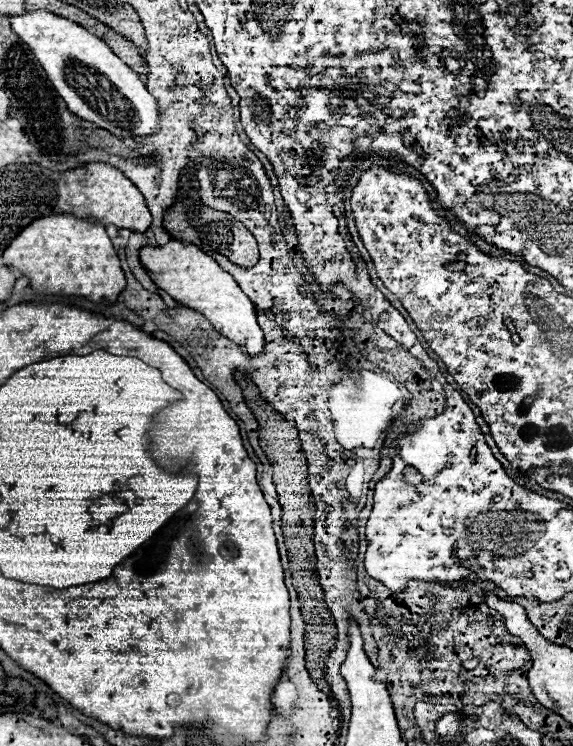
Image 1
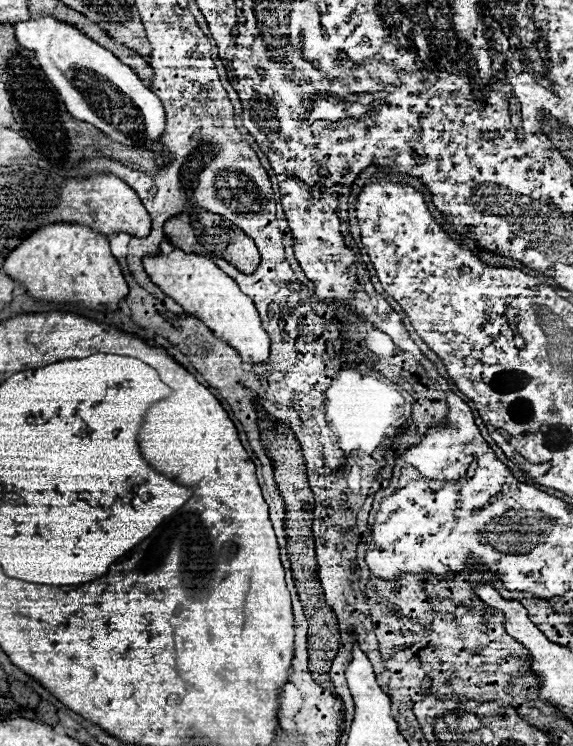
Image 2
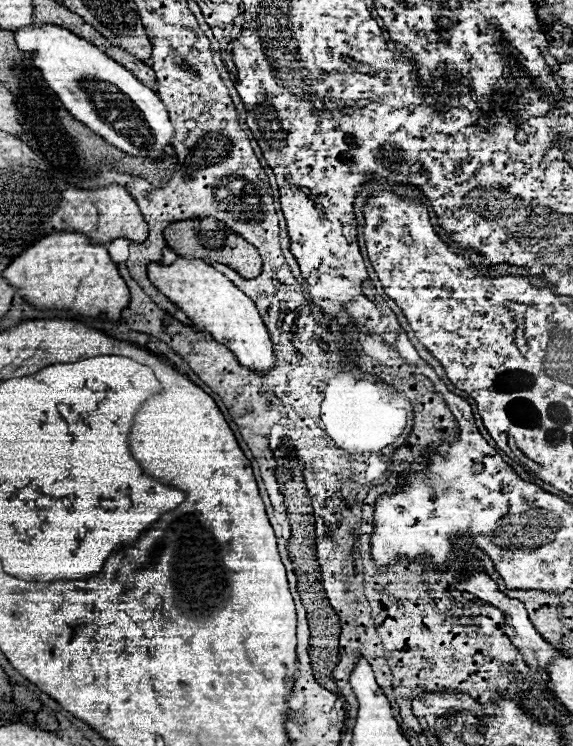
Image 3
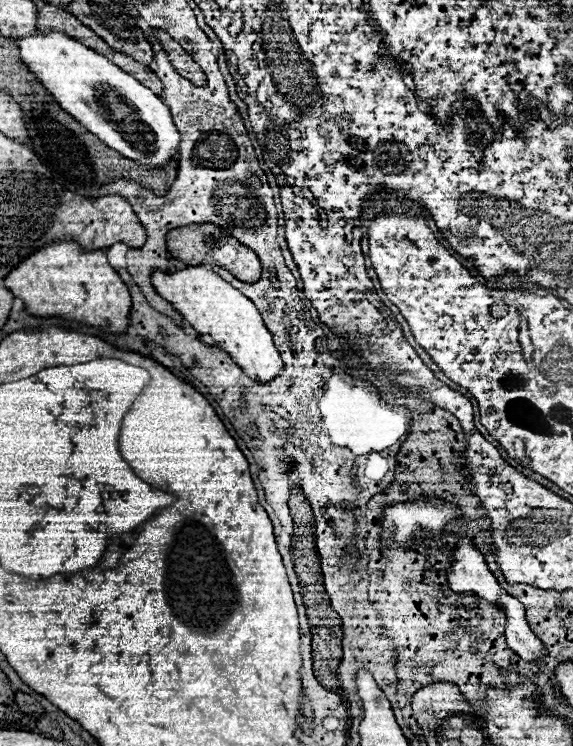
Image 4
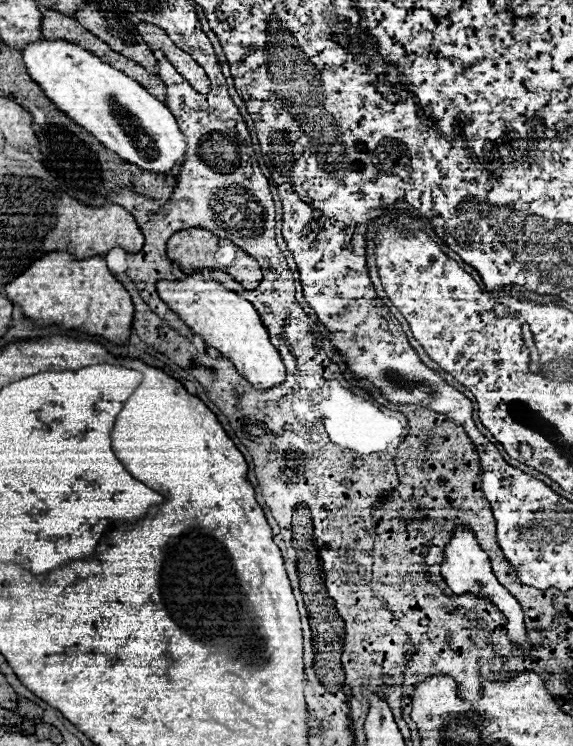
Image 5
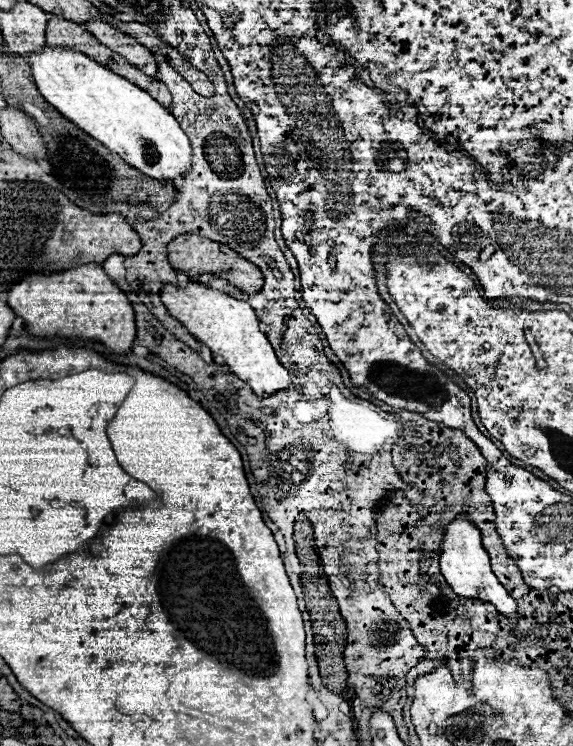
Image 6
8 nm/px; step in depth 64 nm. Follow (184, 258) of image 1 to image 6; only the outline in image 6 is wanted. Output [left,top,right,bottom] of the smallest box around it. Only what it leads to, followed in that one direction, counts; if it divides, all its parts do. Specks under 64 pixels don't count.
[160,282,290,396]

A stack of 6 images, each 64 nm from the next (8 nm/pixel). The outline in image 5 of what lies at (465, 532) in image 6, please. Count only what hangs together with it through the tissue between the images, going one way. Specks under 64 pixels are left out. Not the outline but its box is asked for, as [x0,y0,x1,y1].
[442,528,532,650]

